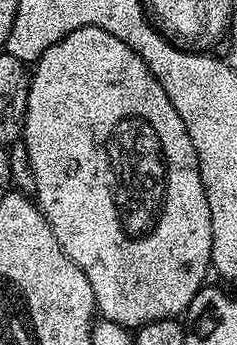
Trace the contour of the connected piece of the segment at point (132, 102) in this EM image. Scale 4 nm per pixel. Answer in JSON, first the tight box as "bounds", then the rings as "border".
{"bounds":[24,27,212,329],"border":[[[81,27],[51,45],[39,57],[30,76],[24,142],[34,174],[33,194],[36,196],[36,206],[46,216],[48,225],[56,241],[60,241],[66,256],[82,270],[84,277],[88,277],[88,285],[92,285],[94,301],[101,318],[116,321],[127,329],[137,329],[148,321],[181,316],[196,293],[202,290],[207,282],[206,270],[209,272],[212,267],[212,213],[208,209],[208,197],[204,193],[192,137],[188,137],[188,129],[180,113],[176,113],[172,101],[168,101],[168,93],[164,93],[160,81],[151,73],[148,65],[144,65],[142,58],[128,45],[124,45],[120,37],[112,37],[112,33],[102,27]]]}

